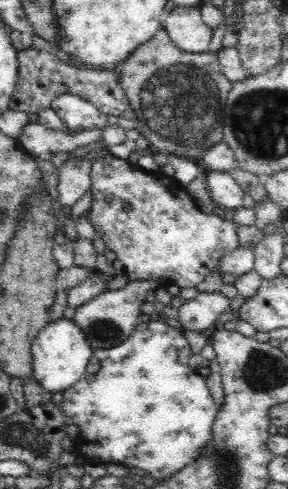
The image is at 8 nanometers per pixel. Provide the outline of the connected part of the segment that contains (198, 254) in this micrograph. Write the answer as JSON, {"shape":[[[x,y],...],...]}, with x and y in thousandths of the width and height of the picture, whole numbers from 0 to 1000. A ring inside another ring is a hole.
{"shape":[[[392,315],[323,327],[316,389],[323,413],[319,429],[306,429],[306,446],[330,474],[354,481],[372,507],[399,515],[406,532],[431,542],[448,575],[535,573],[559,583],[615,581],[625,593],[653,593],[708,575],[750,552],[771,526],[830,503],[819,456],[802,446],[771,448],[757,440],[694,431],[649,387],[601,362],[507,352]]]}

